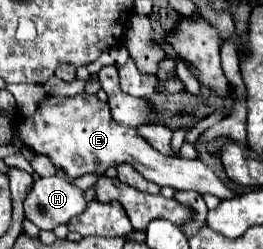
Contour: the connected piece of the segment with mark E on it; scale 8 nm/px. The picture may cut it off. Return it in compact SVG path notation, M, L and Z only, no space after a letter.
M80 93L76 97L46 97L38 105L34 117L16 117L16 129L20 131L26 147L34 149L36 153L48 155L56 169L66 173L70 179L82 177L86 173L104 175L108 167L114 167L118 163L130 163L148 181L154 181L160 187L172 187L176 191L192 189L200 195L216 195L218 199L236 197L236 193L228 189L226 183L204 161L166 157L154 151L132 127L116 125L110 115L108 103L102 103L96 95Z

